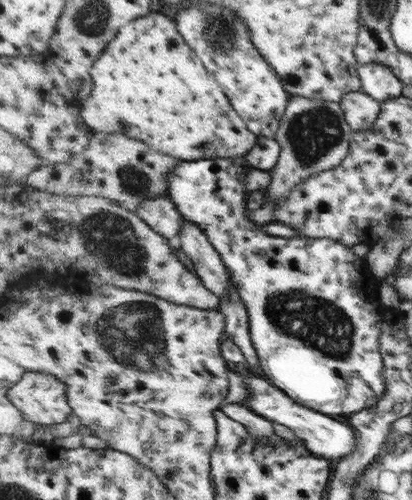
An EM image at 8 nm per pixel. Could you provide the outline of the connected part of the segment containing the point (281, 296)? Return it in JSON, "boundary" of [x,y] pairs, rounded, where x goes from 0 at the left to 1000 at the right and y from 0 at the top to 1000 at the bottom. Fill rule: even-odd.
{"boundary":[[[575,312],[573,316],[510,316],[478,322],[442,322],[422,342],[405,348],[410,368],[410,392],[425,402],[427,412],[442,426],[447,440],[466,442],[476,452],[485,452],[495,460],[510,486],[519,498],[536,510],[539,522],[551,532],[561,548],[561,560],[578,576],[578,586],[590,598],[604,624],[609,674],[631,714],[633,738],[646,756],[660,762],[675,776],[682,776],[699,792],[706,792],[723,808],[738,808],[748,816],[767,816],[772,824],[791,826],[796,832],[842,836],[864,824],[874,824],[886,816],[908,812],[930,788],[939,784],[939,760],[932,752],[932,720],[925,700],[922,674],[930,668],[927,616],[925,600],[915,596],[920,578],[920,558],[900,544],[900,534],[874,512],[864,512],[864,504],[854,504],[854,496],[828,488],[811,478],[752,478],[733,476],[687,476],[655,472],[641,466],[641,458],[621,450],[602,434],[602,396],[607,382],[597,382],[592,374],[592,356],[607,344],[609,328],[595,312]]]}

